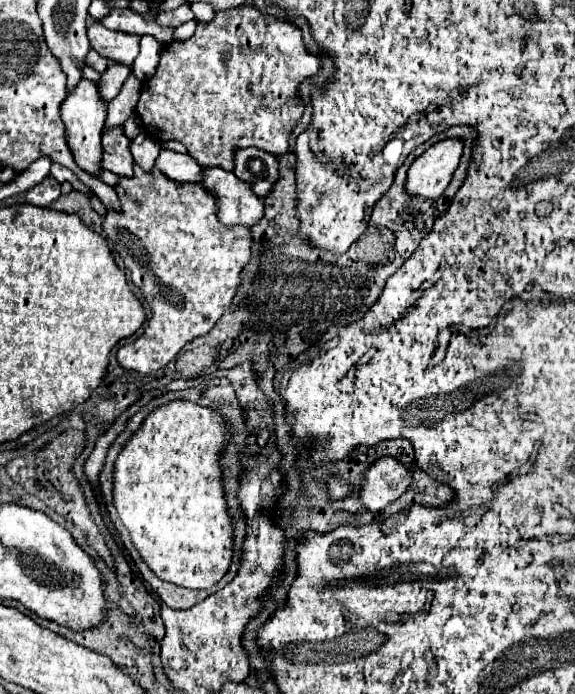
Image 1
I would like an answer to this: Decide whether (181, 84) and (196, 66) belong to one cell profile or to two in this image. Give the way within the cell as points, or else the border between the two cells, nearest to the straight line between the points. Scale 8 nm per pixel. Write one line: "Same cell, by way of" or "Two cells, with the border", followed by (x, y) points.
Same cell, by way of (187, 74)

